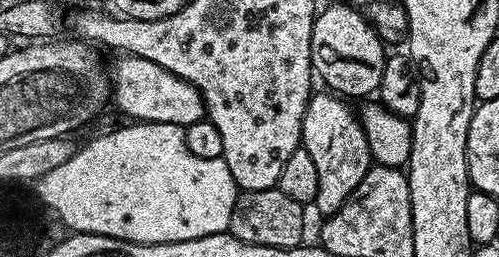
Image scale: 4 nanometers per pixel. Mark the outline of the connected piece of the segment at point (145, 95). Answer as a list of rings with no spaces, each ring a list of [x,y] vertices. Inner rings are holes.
[[[122,56],[119,59],[114,70],[112,66],[112,102],[130,117],[127,119],[140,122],[167,122],[185,128],[207,117],[206,101],[192,84],[160,68],[160,64],[152,64],[152,60],[133,56]]]

